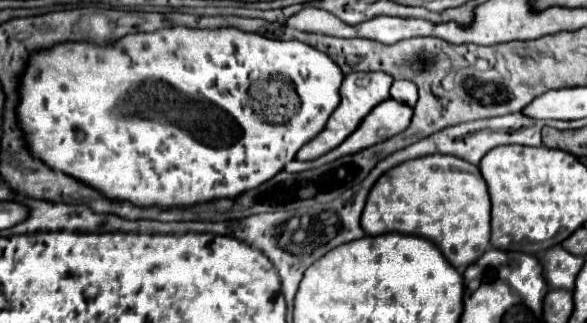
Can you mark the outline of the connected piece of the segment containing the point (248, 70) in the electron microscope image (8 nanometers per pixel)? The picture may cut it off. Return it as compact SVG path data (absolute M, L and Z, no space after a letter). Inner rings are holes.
M162 28L154 32L136 32L126 34L112 44L98 46L94 42L60 42L52 44L52 48L38 50L28 58L28 70L24 70L20 76L20 102L16 104L16 120L20 124L20 130L24 132L24 140L28 142L28 152L34 158L40 158L50 170L68 174L76 178L78 182L84 182L84 186L96 190L100 196L112 202L130 202L138 208L160 208L160 210L172 210L172 208L190 208L196 204L220 200L220 198L238 198L240 194L254 190L256 186L268 182L268 178L274 178L278 172L284 170L288 162L294 160L296 152L308 144L314 136L318 136L330 114L340 104L340 86L344 80L342 70L328 58L328 54L322 54L320 50L298 42L298 40L274 40L264 38L254 32L242 32L238 28L214 28L214 30L200 30L200 28ZM264 74L286 74L296 84L296 92L302 100L302 108L296 116L292 116L284 124L270 124L258 118L252 110L252 100L248 94L250 84L264 76Z

